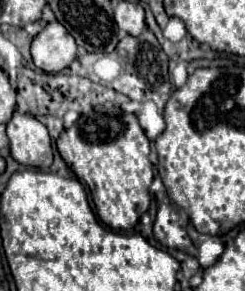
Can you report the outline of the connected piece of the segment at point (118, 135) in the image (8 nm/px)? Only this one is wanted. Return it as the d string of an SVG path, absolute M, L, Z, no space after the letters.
M98 105L90 115L82 115L70 129L64 129L56 141L56 147L66 161L76 173L80 181L84 181L90 189L92 201L96 205L98 217L102 223L106 223L112 229L124 231L130 229L138 223L138 219L148 211L150 205L150 185L152 185L152 163L148 159L150 155L150 141L144 135L142 127L138 125L138 119L130 113L124 113L120 107L110 107L110 105Z

